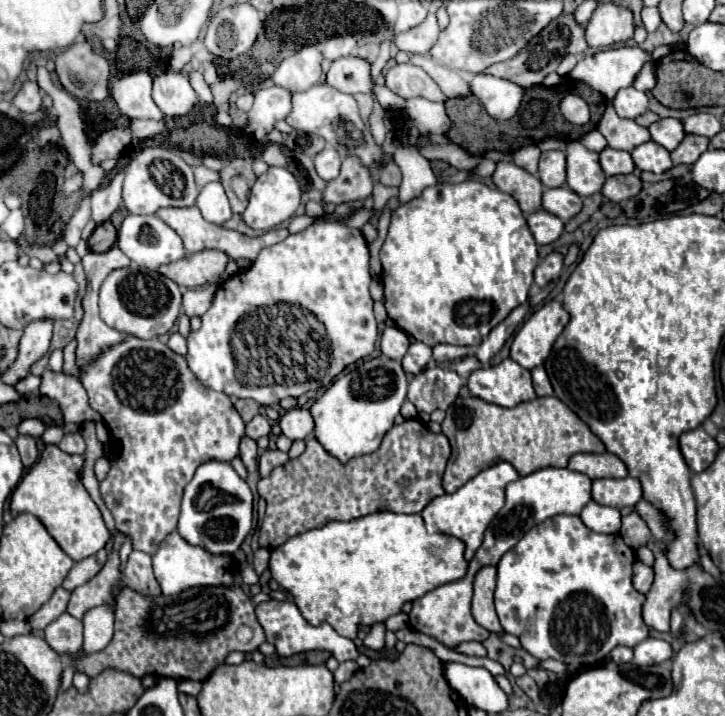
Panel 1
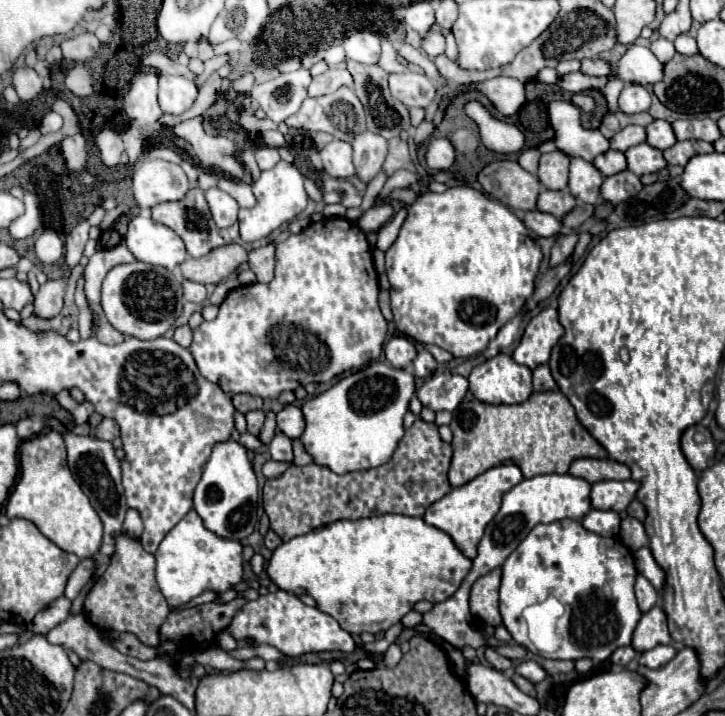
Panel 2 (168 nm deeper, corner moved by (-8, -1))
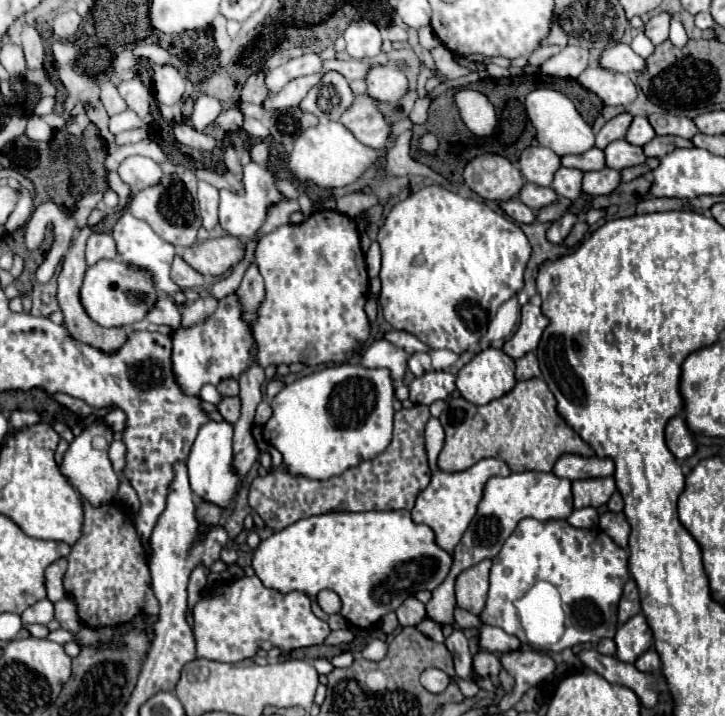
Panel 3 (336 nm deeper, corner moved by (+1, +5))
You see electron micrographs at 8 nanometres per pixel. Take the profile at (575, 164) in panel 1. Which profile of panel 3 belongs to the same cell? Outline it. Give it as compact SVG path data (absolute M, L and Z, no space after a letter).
M559 167L557 173L555 173L555 177L553 177L551 187L555 189L557 195L567 197L569 201L575 201L581 195L581 179L583 179L581 171Z

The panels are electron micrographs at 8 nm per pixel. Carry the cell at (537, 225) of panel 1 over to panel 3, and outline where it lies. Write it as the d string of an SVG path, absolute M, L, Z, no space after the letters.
M519 199L503 201L499 207L507 213L507 217L511 217L517 223L533 223L535 221L535 213L527 205L523 205Z

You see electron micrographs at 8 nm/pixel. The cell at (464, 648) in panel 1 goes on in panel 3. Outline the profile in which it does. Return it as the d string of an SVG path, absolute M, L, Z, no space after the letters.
M479 651L473 659L473 667L481 677L491 677L491 679L497 679L497 675L501 671L499 659L489 651Z

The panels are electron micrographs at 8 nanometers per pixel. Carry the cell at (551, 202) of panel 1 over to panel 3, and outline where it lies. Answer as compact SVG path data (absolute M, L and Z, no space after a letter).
M525 183L519 191L519 201L525 203L531 211L539 211L545 205L551 205L557 199L557 193L551 187L541 187L533 183Z

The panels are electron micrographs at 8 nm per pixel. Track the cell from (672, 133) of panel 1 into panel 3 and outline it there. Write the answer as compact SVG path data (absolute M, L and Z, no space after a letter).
M635 117L627 135L625 135L625 141L631 143L631 145L637 145L637 147L643 147L645 143L649 143L651 139L655 137L655 131L653 127L649 125L649 121L645 117Z

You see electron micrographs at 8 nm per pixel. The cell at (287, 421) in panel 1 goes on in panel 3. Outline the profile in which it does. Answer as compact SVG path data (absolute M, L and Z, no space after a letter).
M261 401L257 405L257 411L255 411L255 425L265 425L271 417L271 407L269 407L269 401Z

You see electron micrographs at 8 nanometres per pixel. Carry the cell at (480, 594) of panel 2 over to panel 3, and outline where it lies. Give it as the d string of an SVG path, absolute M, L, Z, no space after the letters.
M483 559L481 563L473 565L471 569L465 569L457 577L455 597L457 597L459 607L475 615L483 611L487 589L489 589L489 569L491 569L491 559Z

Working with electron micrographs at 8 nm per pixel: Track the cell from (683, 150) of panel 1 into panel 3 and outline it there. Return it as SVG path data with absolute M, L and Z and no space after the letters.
M655 137L655 139L651 139L649 143L643 145L643 153L645 153L645 157L661 159L677 147L691 147L691 141L681 139L681 137Z

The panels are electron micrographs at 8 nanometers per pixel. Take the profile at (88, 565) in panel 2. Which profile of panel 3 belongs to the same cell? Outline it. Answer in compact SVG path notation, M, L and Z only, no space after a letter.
M57 559L45 569L45 589L47 589L47 599L51 603L57 603L59 599L65 597L65 591L63 591L65 567L67 567L67 561L65 559Z

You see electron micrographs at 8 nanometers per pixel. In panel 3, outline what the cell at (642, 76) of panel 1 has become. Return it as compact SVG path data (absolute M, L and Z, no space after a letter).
M617 43L603 51L599 65L609 71L619 71L619 73L639 73L645 67L645 59L633 53L629 45Z

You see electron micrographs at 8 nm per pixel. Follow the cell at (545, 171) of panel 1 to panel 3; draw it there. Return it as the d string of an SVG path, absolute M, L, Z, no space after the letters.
M527 147L519 157L521 175L535 185L549 187L555 171L561 167L561 157L547 147Z

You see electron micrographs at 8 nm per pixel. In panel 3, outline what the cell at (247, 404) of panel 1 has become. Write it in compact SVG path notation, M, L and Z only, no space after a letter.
M223 379L223 381L217 385L217 389L219 389L219 393L221 393L223 397L235 397L235 395L239 393L239 385L237 385L235 379Z

